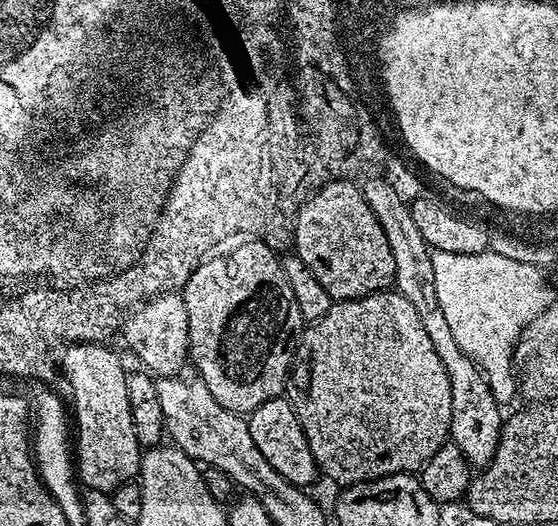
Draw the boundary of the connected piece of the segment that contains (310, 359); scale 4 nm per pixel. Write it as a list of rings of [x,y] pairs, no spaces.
[[[394,290],[374,292],[356,300],[340,300],[332,303],[329,311],[320,320],[308,323],[302,329],[293,348],[285,396],[290,400],[291,409],[295,411],[301,422],[301,430],[309,442],[309,450],[315,459],[316,469],[322,475],[324,472],[329,479],[336,480],[339,486],[359,484],[362,480],[376,480],[382,476],[395,476],[398,472],[418,473],[423,464],[429,462],[429,458],[433,458],[433,454],[437,454],[437,450],[449,440],[451,431],[449,374],[445,366],[441,366],[441,358],[437,358],[437,350],[433,350],[433,338],[425,334],[425,325],[417,315],[417,310],[413,310],[413,302],[409,302],[409,298]]]

